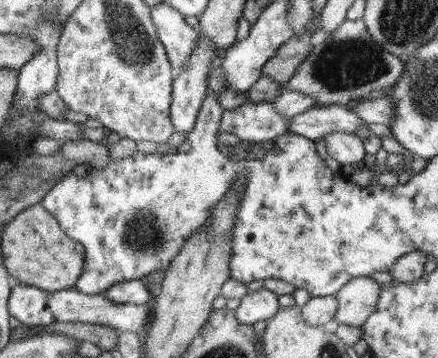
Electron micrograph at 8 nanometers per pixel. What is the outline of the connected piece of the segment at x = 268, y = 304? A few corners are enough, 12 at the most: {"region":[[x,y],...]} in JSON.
{"region":[[267,289],[247,293],[234,309],[245,324],[265,321],[280,308]]}

